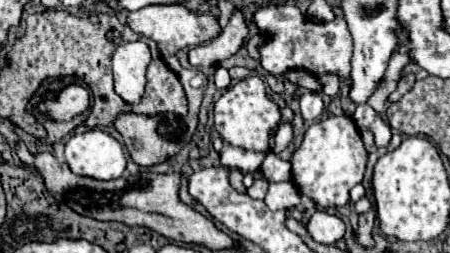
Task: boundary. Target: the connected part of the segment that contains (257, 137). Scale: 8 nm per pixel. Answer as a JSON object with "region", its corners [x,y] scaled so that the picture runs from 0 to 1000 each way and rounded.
{"region":[[[549,304],[540,320],[527,320],[478,399],[478,510],[487,534],[540,589],[562,589],[562,597],[593,597],[593,557],[598,557],[598,510],[620,502],[624,486],[624,447],[620,423],[598,391],[589,328],[576,304]]]}

